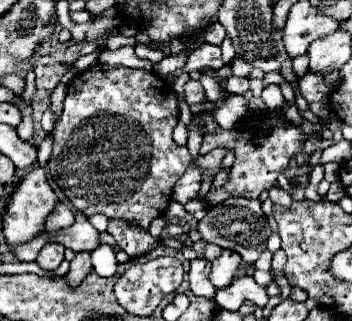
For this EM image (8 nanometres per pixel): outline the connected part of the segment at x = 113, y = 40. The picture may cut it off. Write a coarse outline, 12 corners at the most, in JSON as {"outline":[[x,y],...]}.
{"outline":[[111,35],[105,40],[106,51],[123,46],[134,47],[134,37]]}

